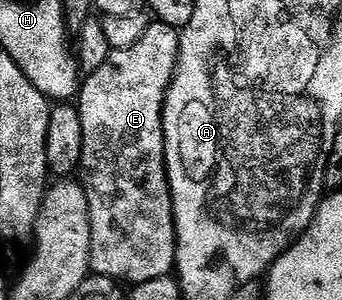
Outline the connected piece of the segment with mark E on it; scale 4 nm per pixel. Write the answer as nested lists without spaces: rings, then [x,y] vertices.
[[[156,20],[144,29],[144,34],[130,48],[112,50],[106,62],[93,74],[83,79],[78,95],[78,109],[82,120],[82,160],[79,173],[84,174],[82,185],[88,201],[90,232],[92,233],[92,251],[90,252],[90,270],[93,275],[111,278],[117,284],[139,284],[169,277],[176,265],[176,226],[172,221],[172,195],[168,189],[168,176],[164,169],[164,98],[168,94],[168,85],[176,73],[176,59],[180,55],[180,34],[177,27],[168,26]]]

